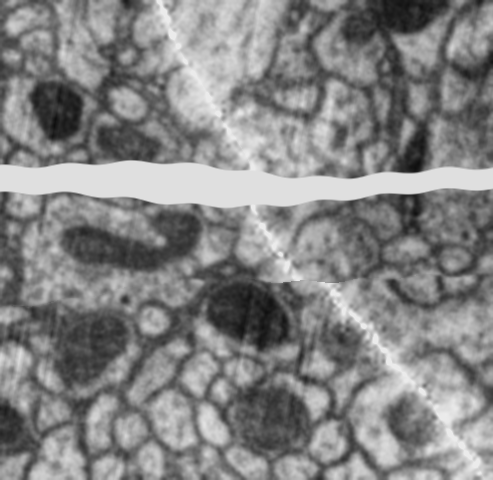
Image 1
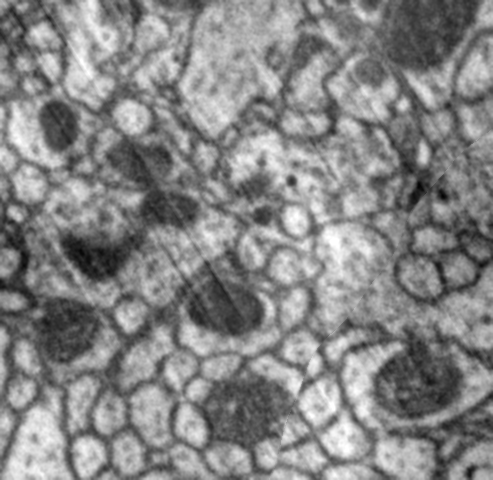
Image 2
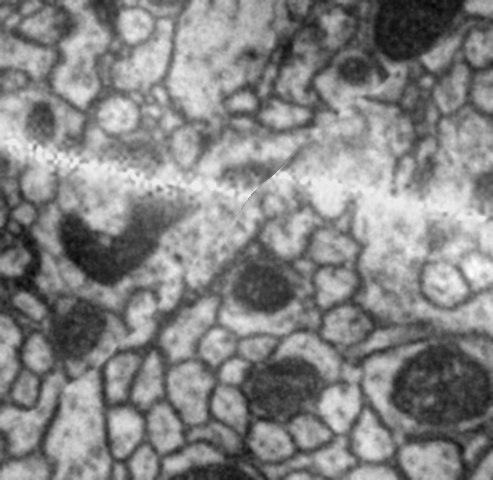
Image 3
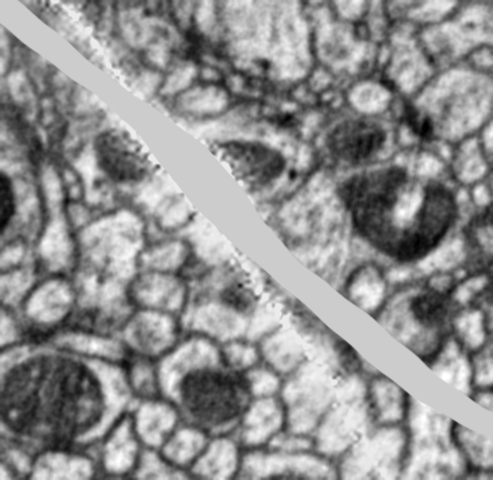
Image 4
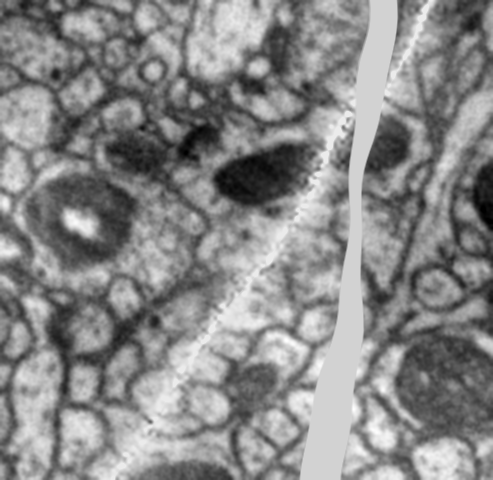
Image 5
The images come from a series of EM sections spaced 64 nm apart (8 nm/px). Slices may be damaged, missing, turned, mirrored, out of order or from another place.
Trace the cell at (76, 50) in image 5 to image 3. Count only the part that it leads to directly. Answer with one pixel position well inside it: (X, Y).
(7, 50)

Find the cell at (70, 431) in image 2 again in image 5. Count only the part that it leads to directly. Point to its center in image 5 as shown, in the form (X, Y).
(85, 376)

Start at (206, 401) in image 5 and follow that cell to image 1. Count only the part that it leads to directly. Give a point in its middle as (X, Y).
(211, 422)

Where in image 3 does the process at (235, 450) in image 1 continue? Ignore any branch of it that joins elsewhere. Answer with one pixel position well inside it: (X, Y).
(269, 441)

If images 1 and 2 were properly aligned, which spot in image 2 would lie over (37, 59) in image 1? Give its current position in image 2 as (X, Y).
(39, 80)

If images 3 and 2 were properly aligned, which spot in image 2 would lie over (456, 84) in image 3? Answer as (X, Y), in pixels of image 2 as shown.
(449, 109)

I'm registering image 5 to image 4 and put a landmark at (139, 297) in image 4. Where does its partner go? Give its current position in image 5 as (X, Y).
(333, 289)

